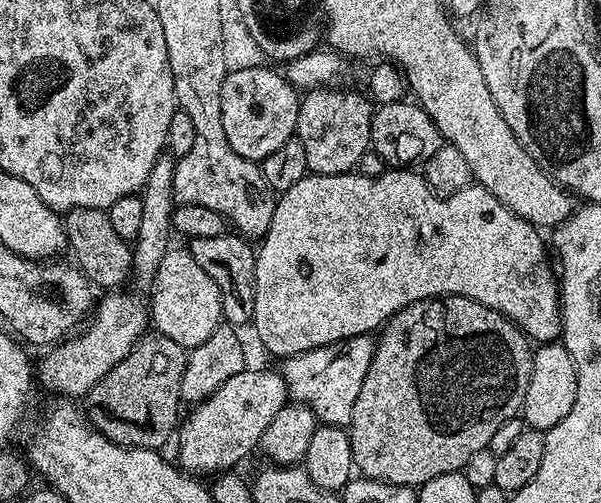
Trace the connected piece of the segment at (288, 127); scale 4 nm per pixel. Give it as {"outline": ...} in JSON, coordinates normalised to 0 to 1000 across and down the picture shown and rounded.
{"outline":[[[391,135],[378,145],[374,163],[368,171],[368,250],[374,250],[374,274],[381,274],[381,290],[401,314],[434,322],[454,298],[491,270],[494,227],[501,191],[491,173],[478,159],[469,141],[456,143],[451,135]]]}

